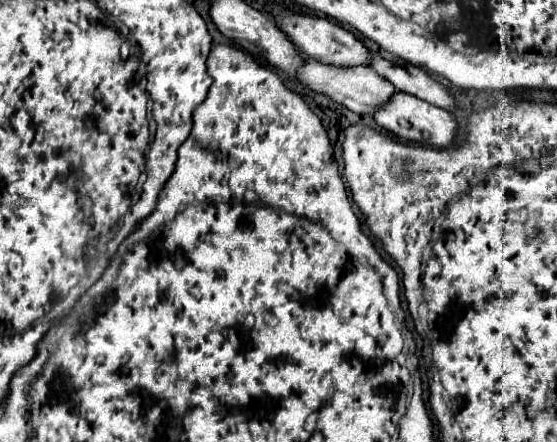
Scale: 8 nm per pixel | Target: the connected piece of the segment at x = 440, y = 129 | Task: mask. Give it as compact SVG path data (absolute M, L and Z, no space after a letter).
M395 93L375 115L375 121L385 131L397 135L405 141L415 141L421 145L433 145L433 147L449 147L455 143L457 137L457 119L453 113L433 107L409 93Z

